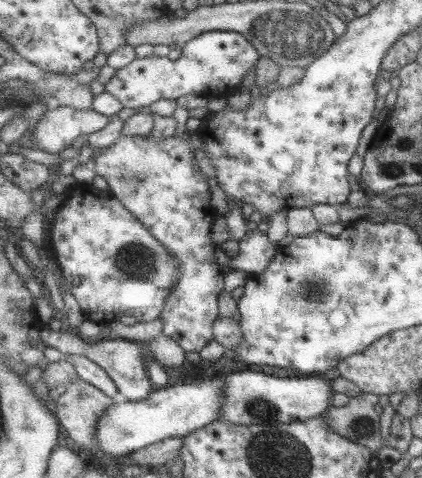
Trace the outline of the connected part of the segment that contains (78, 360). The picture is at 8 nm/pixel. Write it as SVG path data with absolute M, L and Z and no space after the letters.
M71 353L63 355L64 358L75 365L78 376L81 379L97 385L97 388L112 396L115 404L128 402L128 398L119 390L117 383L111 378L111 375L93 359Z

